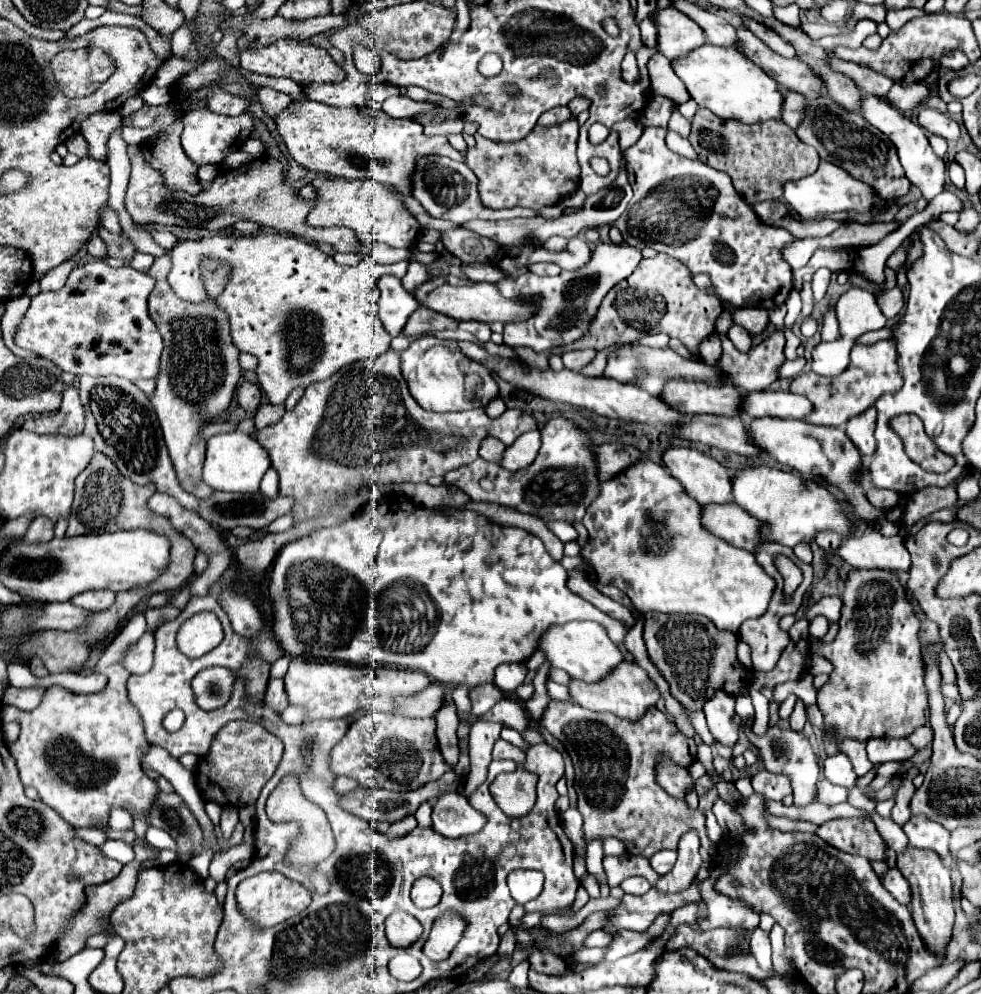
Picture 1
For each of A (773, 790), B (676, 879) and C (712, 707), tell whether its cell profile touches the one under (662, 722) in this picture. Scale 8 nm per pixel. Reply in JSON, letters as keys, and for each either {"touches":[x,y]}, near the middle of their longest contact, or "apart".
{"A":"apart","B":{"touches":[698,838]},"C":"apart"}

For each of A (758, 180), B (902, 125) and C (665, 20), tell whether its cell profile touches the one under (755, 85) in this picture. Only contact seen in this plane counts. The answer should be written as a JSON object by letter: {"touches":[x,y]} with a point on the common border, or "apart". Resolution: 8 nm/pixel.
{"A":{"touches":[737,119]},"B":"apart","C":{"touches":[690,53]}}

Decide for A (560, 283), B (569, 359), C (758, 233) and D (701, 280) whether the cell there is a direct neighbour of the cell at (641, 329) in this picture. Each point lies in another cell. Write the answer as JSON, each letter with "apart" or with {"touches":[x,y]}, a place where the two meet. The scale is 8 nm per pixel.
{"A":{"touches":[588,323]},"B":{"touches":[579,349]},"C":{"touches":[678,260]},"D":{"touches":[701,288]}}

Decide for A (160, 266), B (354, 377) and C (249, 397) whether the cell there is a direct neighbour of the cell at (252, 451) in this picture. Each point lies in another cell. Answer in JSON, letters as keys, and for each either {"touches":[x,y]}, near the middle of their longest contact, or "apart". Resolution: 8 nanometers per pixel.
{"A":{"touches":[202,469]},"B":{"touches":[264,448]},"C":"apart"}

